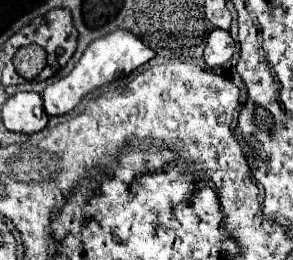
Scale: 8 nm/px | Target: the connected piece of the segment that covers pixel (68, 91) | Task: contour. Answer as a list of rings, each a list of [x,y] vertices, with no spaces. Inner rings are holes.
[[[116,29],[116,31],[112,31],[112,33],[104,35],[104,37],[98,37],[96,41],[92,41],[86,47],[86,51],[80,57],[80,61],[76,63],[76,67],[64,79],[48,85],[42,91],[44,111],[48,115],[64,115],[64,113],[72,111],[80,103],[82,95],[86,95],[86,93],[94,91],[96,87],[100,87],[100,85],[116,79],[120,73],[122,75],[132,73],[136,67],[148,63],[152,57],[154,57],[152,49],[146,47],[134,33],[130,33],[126,29]]]

